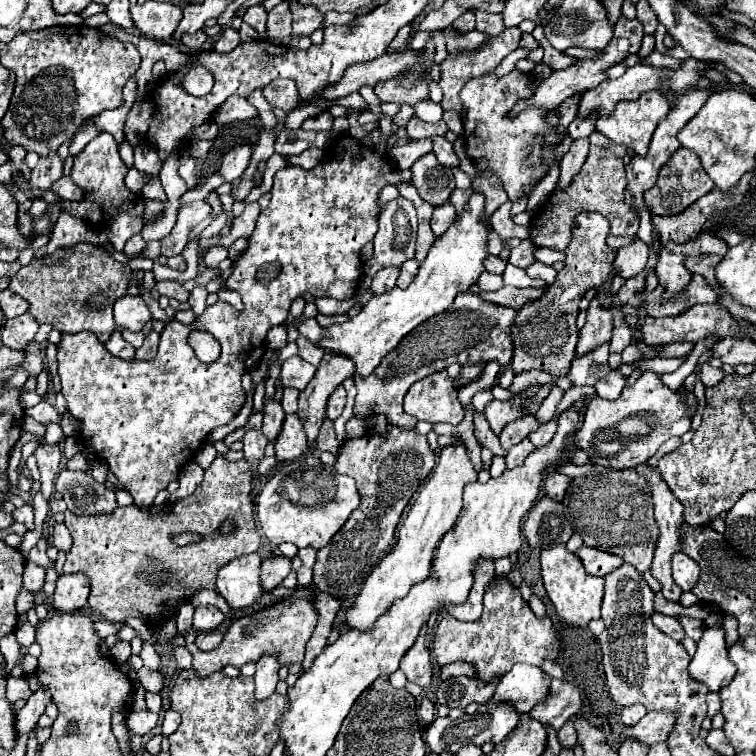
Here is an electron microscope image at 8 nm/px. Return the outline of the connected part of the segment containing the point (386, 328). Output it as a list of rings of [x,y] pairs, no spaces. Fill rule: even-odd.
[[[472,194],[468,200],[468,210],[456,214],[454,224],[436,238],[428,256],[418,268],[416,278],[406,290],[390,290],[384,294],[376,294],[370,302],[360,310],[358,316],[346,320],[344,324],[328,326],[328,336],[320,340],[318,346],[348,354],[356,362],[356,374],[368,376],[380,364],[380,360],[418,324],[444,312],[456,298],[458,292],[468,292],[484,272],[484,258],[488,256],[488,234],[492,232],[490,216],[482,222],[484,216],[484,194]],[[400,304],[400,306],[398,306]]]

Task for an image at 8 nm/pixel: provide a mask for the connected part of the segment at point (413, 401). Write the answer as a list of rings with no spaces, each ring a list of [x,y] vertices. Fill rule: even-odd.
[[[446,370],[434,372],[414,382],[404,398],[404,412],[426,422],[458,424],[464,418],[464,408],[458,402],[458,390]]]

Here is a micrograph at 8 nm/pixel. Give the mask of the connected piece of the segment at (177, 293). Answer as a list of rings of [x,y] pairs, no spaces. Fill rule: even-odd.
[[[164,280],[164,282],[158,282],[154,290],[158,290],[162,296],[176,298],[176,300],[180,300],[180,302],[186,302],[186,300],[188,300],[188,290],[186,290],[182,284],[174,282],[174,280]]]

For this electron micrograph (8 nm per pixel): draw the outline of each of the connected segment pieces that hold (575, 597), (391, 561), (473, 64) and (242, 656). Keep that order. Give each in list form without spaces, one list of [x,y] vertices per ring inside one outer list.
[[[564,544],[546,548],[540,554],[542,562],[542,580],[544,588],[548,592],[548,598],[552,600],[556,614],[566,620],[572,626],[586,626],[590,620],[600,618],[600,604],[602,604],[602,592],[604,592],[604,578],[592,576],[584,570],[582,560],[572,554]]]
[[[456,438],[456,444],[444,446],[440,450],[438,464],[430,472],[430,478],[426,480],[422,492],[412,504],[406,520],[402,522],[396,546],[390,550],[390,554],[386,554],[386,558],[368,576],[354,604],[348,606],[346,622],[350,628],[368,630],[372,622],[380,614],[384,614],[384,610],[388,610],[388,606],[396,598],[402,598],[404,594],[408,594],[412,582],[420,582],[430,574],[436,544],[454,526],[456,514],[462,510],[462,492],[464,492],[462,488],[464,484],[476,482],[476,480],[478,480],[478,472],[474,470],[474,464],[468,458],[468,450],[462,438]]]
[[[504,28],[504,32],[500,36],[488,36],[486,44],[480,46],[478,50],[474,52],[456,52],[456,54],[448,54],[446,60],[440,64],[440,90],[442,90],[442,108],[444,110],[452,110],[456,114],[462,116],[462,102],[460,102],[460,90],[464,88],[464,84],[470,80],[470,78],[482,78],[486,74],[492,74],[496,70],[496,66],[510,54],[518,48],[518,40],[520,40],[522,32],[518,28]]]
[[[296,586],[292,594],[280,598],[276,604],[262,608],[250,616],[242,616],[232,622],[228,628],[222,644],[212,652],[192,652],[194,656],[194,668],[200,676],[208,676],[216,670],[220,670],[226,664],[232,664],[236,668],[242,668],[248,662],[258,662],[262,654],[274,654],[282,666],[290,666],[296,662],[302,662],[304,648],[308,638],[312,636],[318,614],[316,614],[316,590],[312,586]]]

